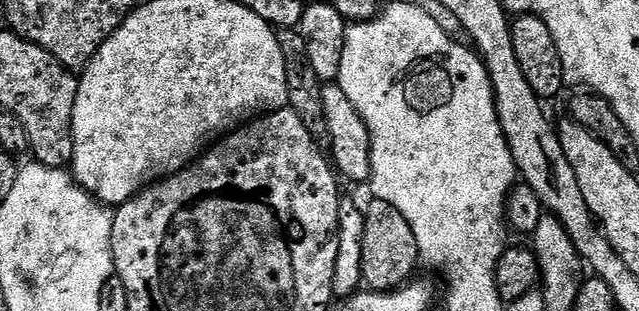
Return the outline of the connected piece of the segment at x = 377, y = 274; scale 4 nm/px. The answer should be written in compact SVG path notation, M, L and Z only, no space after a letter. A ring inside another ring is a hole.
M375 198L369 199L369 204L364 208L366 230L362 234L362 278L364 284L374 292L393 292L395 288L403 288L413 279L416 264L421 263L418 250L418 238L414 238L414 230L410 230L410 222L390 206L390 202L382 202Z

